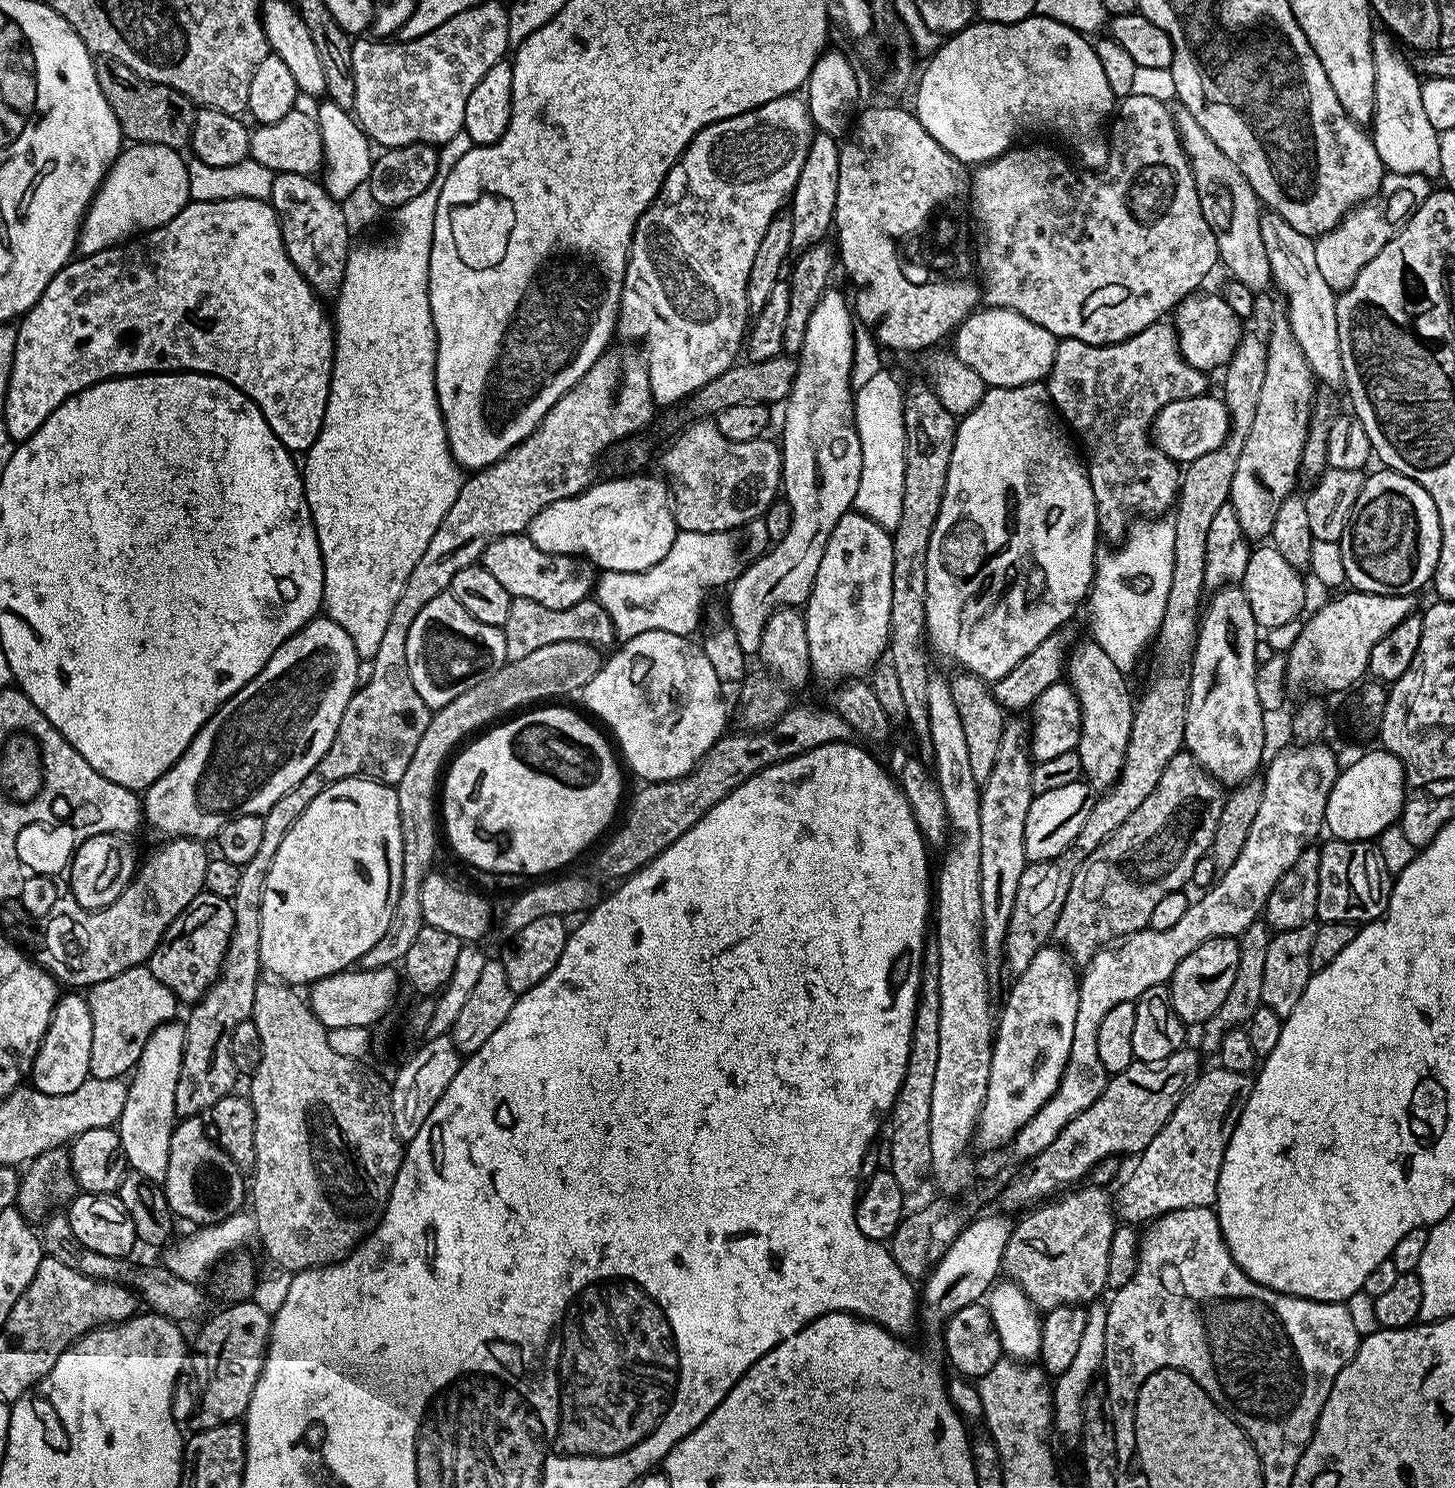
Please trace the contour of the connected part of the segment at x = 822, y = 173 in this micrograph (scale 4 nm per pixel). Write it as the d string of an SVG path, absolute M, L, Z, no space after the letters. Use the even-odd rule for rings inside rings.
M815 133L808 147L806 161L795 183L790 197L788 215L791 218L793 233L791 246L793 251L801 252L811 245L823 243L831 233L835 223L838 192L839 141L823 133ZM792 204L792 206L791 206ZM828 234L828 236L827 236Z

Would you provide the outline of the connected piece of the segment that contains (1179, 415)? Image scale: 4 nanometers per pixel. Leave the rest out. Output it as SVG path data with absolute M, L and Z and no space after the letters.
M1212 395L1191 396L1162 406L1152 421L1151 443L1181 466L1194 462L1194 458L1202 458L1202 454L1210 454L1210 450L1216 450L1228 433L1228 411L1223 399L1219 395Z

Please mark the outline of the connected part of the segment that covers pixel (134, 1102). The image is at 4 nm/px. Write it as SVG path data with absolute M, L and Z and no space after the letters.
M173 1022L158 1026L142 1046L142 1054L127 1081L128 1093L118 1121L118 1131L124 1157L131 1171L163 1182L170 1162L170 1138L177 1123L174 1094L178 1090L178 1074L184 1053L184 1024Z

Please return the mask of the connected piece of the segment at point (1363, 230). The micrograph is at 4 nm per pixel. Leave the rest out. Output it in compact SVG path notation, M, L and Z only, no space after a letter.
M1388 172L1382 178L1380 188L1375 196L1362 204L1351 208L1340 219L1340 224L1334 230L1323 232L1314 240L1314 262L1318 262L1318 271L1322 274L1326 286L1337 294L1349 288L1362 274L1362 266L1375 258L1398 233L1404 229L1406 222L1416 213L1418 206L1434 191L1434 184L1429 177L1422 174L1398 174Z

